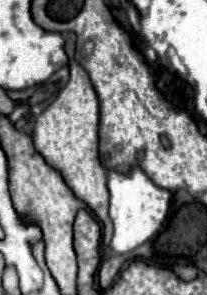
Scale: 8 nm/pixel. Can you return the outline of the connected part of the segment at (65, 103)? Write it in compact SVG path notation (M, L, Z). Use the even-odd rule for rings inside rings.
M80 64L70 66L70 80L60 90L56 100L38 116L34 124L34 146L46 158L54 170L58 170L70 190L90 206L104 226L102 244L108 246L112 240L112 222L108 218L108 188L106 188L106 168L100 164L98 156L98 96L94 86Z

